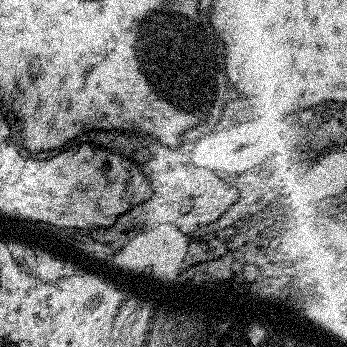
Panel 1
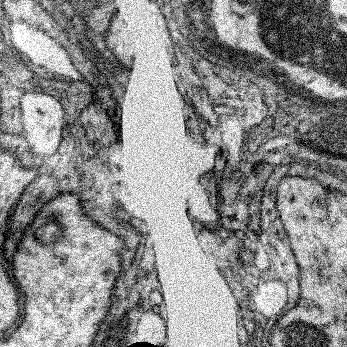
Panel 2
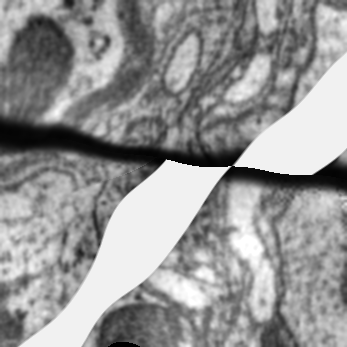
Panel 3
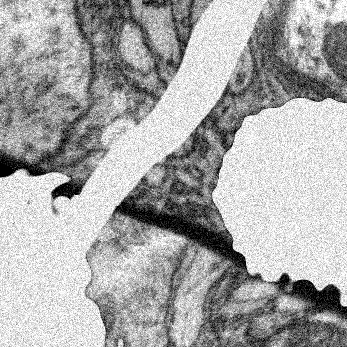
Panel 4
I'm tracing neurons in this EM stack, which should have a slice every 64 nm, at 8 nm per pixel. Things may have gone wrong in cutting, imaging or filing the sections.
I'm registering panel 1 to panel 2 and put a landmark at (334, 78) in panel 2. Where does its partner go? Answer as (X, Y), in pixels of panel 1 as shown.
(266, 334)

